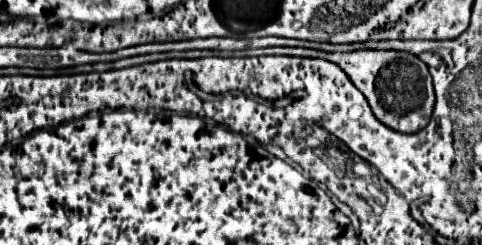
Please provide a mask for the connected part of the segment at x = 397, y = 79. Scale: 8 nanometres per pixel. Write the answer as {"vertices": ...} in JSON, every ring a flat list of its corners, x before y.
{"vertices":[[269,47,267,55,297,55,297,57,321,57,337,63,349,79,357,85,357,89,367,97,371,103,377,119,387,127,413,133,425,127,433,113,435,93,433,81,427,65,409,51,379,51,379,49,357,49,347,53,325,53,317,49,297,49,297,47]]}

